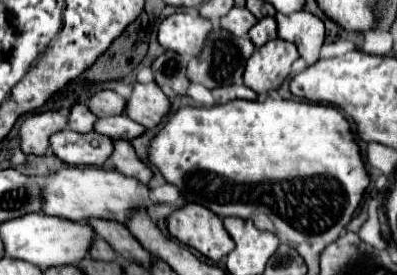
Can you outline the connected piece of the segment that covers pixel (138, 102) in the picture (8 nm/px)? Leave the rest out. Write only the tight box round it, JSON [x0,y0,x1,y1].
[125,81,169,127]

